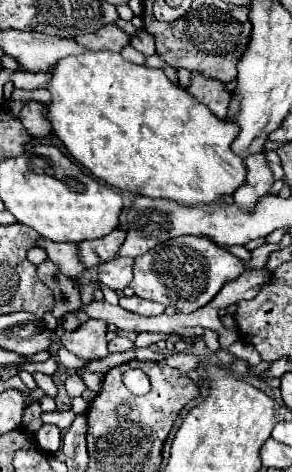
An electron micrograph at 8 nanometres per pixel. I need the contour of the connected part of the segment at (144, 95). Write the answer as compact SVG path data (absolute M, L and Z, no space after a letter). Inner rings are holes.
M86 51L58 61L48 91L52 93L48 113L56 137L94 177L120 191L198 205L220 201L226 195L232 197L246 183L246 165L230 149L230 143L238 135L238 125L218 119L206 105L194 101L186 89L170 83L160 69L132 65L120 53Z

